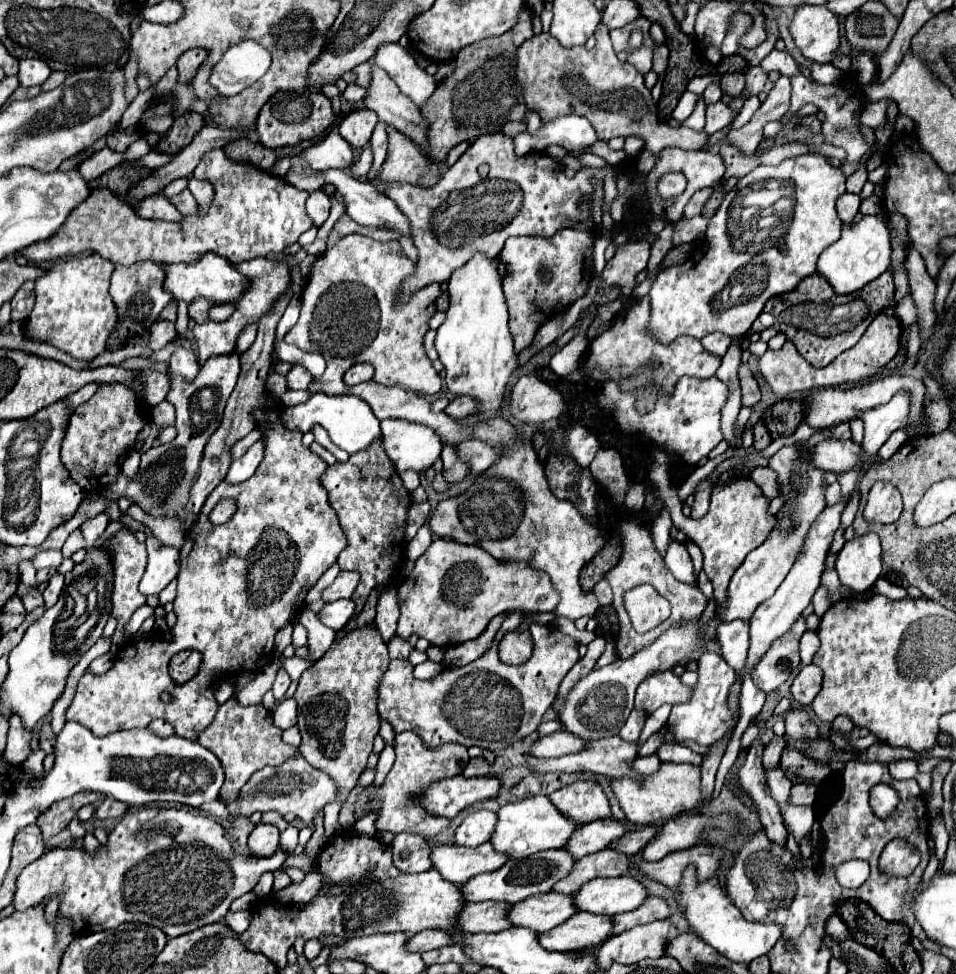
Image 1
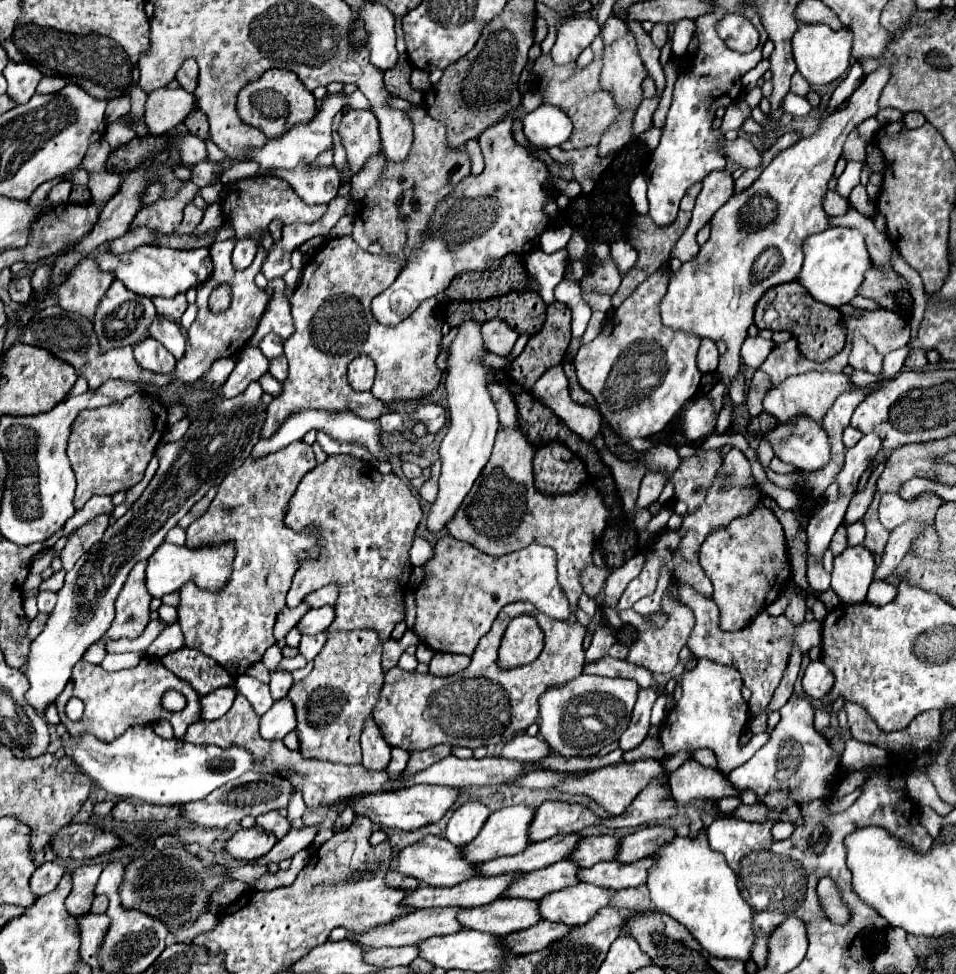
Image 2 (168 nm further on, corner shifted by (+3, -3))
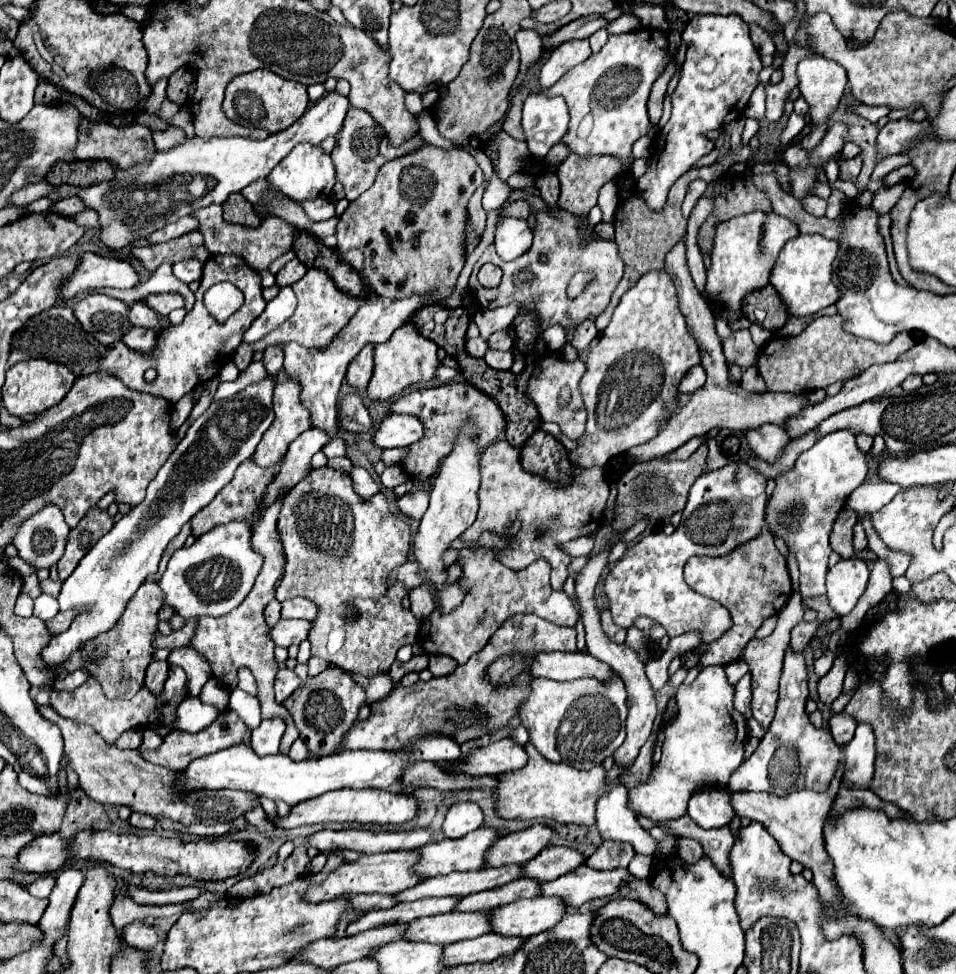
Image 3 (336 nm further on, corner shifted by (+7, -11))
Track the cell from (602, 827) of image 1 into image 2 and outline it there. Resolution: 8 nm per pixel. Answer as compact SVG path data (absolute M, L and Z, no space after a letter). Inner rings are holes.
M567 834L567 836L555 836L545 842L529 844L519 856L503 856L499 860L489 860L483 864L475 864L475 870L479 876L501 876L507 872L533 872L539 868L545 868L549 864L555 864L563 856L569 856L571 850L577 846L579 836Z

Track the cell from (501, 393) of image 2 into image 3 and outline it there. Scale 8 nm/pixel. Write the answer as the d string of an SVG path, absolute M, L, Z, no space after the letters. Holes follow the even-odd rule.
M451 382L451 384L439 386L439 388L425 388L425 390L411 392L407 396L399 398L391 406L391 412L417 416L419 420L423 420L423 424L427 428L427 436L423 436L423 440L415 442L411 446L409 454L401 462L403 470L409 476L415 476L419 480L429 478L439 468L439 462L443 460L443 456L447 452L451 452L451 444L455 440L455 432L459 430L459 424L463 424L465 418L473 418L479 424L479 442L481 442L483 448L489 446L491 442L495 442L497 436L507 426L507 420L505 420L503 412L499 410L499 406L495 404L495 400L491 400L487 394L479 392L475 386L461 384L461 382Z

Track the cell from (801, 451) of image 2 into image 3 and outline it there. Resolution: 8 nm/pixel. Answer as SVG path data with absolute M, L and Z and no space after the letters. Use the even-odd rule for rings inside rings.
M767 424L757 430L747 430L745 438L749 448L757 454L757 458L765 462L777 462L783 456L785 446L791 442L789 432L777 424Z

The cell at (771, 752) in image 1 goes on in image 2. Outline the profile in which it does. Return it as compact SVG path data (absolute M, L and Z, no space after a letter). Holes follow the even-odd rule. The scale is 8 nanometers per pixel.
M699 658L697 666L691 672L683 674L683 696L675 706L675 712L669 712L661 722L659 740L667 756L677 754L679 750L695 752L699 748L709 748L717 756L717 768L723 774L729 774L737 766L745 764L763 744L765 736L757 736L757 742L741 744L741 736L749 722L749 708L741 696L743 680L737 668L727 664L717 664L709 658ZM745 702L745 724L737 720L737 710Z

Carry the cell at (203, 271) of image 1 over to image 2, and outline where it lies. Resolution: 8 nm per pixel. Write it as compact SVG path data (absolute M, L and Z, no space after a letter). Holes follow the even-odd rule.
M143 246L135 248L135 252L123 252L123 256L113 256L111 252L103 252L95 256L95 262L101 270L111 272L117 280L121 280L131 292L141 296L163 296L171 298L177 296L191 286L199 286L209 278L213 264L209 258L207 248L197 250L173 250L173 248L157 248L157 246Z

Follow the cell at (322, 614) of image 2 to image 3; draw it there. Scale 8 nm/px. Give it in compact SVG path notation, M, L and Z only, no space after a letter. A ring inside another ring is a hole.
M279 620L279 624L273 626L269 634L277 646L289 648L291 644L301 644L303 640L307 640L311 628L313 622L309 620Z

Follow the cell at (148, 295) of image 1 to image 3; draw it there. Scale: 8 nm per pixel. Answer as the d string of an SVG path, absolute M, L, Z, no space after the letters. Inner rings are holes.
M105 294L87 296L79 304L75 304L73 310L83 328L105 346L119 342L131 328L129 306Z

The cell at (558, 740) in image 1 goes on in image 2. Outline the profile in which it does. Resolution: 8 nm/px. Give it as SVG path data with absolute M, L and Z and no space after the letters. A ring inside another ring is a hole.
M517 734L513 740L509 740L503 746L499 756L507 758L507 760L519 760L519 762L537 762L537 760L541 760L547 754L551 754L551 750L543 742L541 736Z

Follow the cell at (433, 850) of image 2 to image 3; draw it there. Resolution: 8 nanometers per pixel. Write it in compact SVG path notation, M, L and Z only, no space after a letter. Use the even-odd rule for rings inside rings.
M397 850L387 854L367 854L361 856L357 862L345 862L337 870L333 870L323 884L311 886L305 892L305 900L309 902L323 902L331 900L331 896L341 894L367 894L367 892L379 892L379 894L399 894L403 890L409 890L417 884L421 884L425 878L415 872L415 866L419 864L419 850Z

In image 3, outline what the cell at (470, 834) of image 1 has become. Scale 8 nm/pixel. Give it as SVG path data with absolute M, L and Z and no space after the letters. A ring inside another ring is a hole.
M457 802L449 808L443 824L445 838L463 838L483 824L483 812L475 802Z

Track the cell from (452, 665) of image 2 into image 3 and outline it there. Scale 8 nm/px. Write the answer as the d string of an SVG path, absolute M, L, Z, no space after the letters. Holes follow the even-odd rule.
M429 656L429 670L433 676L445 676L457 668L457 662L449 656Z

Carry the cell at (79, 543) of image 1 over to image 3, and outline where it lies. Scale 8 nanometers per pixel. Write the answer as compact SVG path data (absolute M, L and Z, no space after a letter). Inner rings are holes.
M91 508L91 512L87 512L87 516L77 524L77 528L73 528L69 532L67 538L67 546L63 556L57 562L57 570L59 570L59 580L67 580L67 576L75 570L77 562L93 548L93 544L111 530L113 526L113 518L97 508Z

